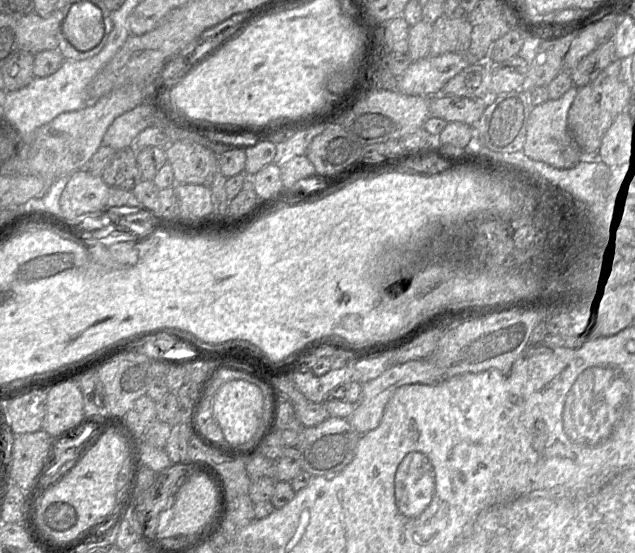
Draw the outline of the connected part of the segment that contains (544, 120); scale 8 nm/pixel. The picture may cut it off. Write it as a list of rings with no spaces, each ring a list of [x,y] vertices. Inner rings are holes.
[[[572,85],[560,97],[532,107],[527,120],[527,135],[522,150],[526,156],[556,168],[570,168],[584,157],[590,157],[590,155],[584,155],[584,152],[576,145],[567,120],[568,109],[577,89],[575,85]]]

